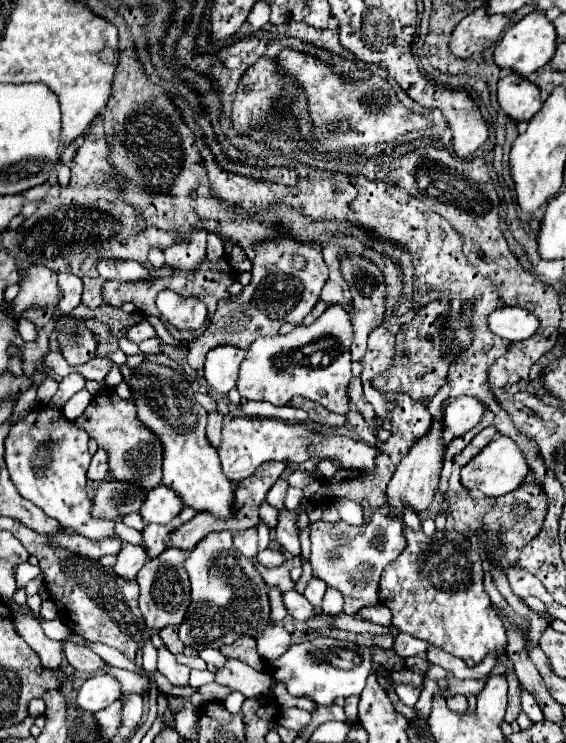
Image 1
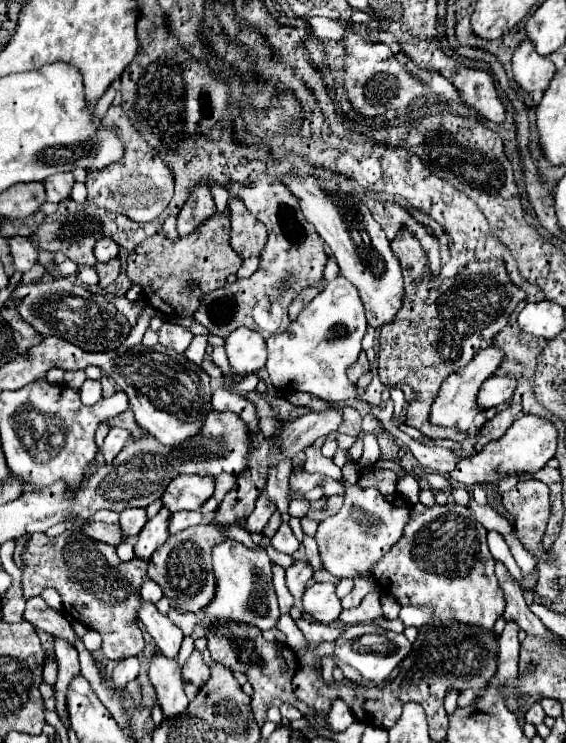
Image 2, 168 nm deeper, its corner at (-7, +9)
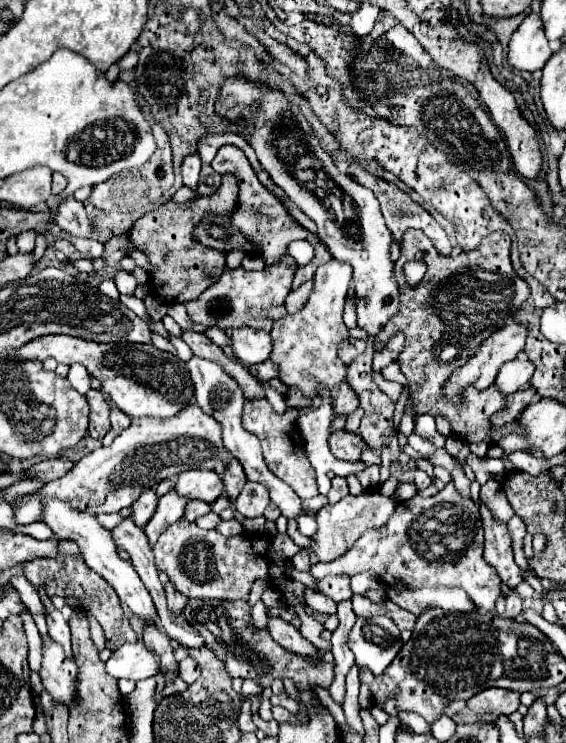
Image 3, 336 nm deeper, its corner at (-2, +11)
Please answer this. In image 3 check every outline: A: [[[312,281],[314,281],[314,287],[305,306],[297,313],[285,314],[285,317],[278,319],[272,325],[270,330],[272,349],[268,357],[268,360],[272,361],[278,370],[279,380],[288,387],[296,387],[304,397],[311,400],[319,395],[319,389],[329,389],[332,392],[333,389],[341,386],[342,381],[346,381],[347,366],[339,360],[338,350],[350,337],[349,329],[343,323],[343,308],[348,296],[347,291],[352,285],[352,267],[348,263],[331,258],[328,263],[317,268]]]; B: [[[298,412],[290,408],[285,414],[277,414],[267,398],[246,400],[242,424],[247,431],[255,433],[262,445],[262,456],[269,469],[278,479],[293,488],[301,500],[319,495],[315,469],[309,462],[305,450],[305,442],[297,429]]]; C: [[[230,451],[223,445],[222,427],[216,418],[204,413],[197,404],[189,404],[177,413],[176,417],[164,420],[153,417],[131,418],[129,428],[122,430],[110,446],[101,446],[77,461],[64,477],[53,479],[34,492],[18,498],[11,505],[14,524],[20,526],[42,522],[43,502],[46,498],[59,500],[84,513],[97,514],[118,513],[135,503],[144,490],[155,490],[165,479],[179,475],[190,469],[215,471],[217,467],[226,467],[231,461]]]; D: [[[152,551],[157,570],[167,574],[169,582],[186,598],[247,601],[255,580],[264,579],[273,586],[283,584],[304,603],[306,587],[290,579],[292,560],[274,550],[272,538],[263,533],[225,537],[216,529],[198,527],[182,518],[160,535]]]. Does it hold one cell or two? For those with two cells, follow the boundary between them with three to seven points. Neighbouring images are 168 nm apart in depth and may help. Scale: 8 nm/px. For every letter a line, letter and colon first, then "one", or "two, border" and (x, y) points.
A: one
B: one
C: one
D: one

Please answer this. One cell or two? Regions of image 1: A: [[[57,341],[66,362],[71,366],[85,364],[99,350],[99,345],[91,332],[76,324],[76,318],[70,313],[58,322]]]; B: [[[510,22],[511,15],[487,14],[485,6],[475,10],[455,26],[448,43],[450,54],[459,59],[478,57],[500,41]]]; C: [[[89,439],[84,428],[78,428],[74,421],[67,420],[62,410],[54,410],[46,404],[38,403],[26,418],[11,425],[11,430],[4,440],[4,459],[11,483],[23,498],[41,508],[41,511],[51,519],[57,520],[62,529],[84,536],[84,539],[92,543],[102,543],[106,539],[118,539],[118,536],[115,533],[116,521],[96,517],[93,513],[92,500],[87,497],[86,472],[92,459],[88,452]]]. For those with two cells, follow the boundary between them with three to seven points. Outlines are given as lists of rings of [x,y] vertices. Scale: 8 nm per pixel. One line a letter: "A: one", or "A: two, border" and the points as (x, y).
A: one
B: one
C: one

